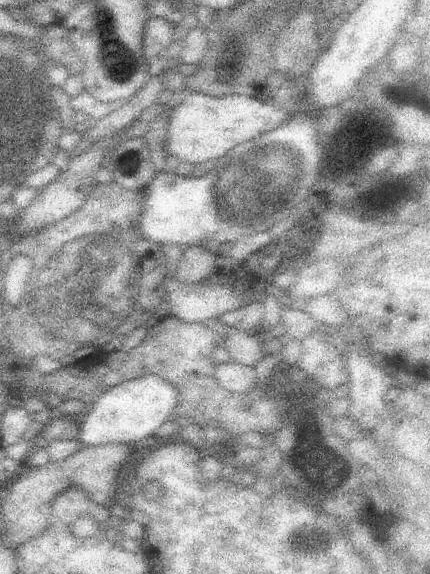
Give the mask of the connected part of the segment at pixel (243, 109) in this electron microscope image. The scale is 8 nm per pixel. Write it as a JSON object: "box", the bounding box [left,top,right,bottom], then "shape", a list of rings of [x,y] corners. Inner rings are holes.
{"box":[165,93,290,165],"shape":[[[190,93],[176,106],[172,106],[167,127],[165,154],[178,161],[188,161],[192,165],[209,159],[220,159],[236,145],[250,141],[262,133],[268,133],[282,125],[290,115],[276,107],[274,103],[262,103],[246,95],[226,95],[212,97],[204,93]]]}

